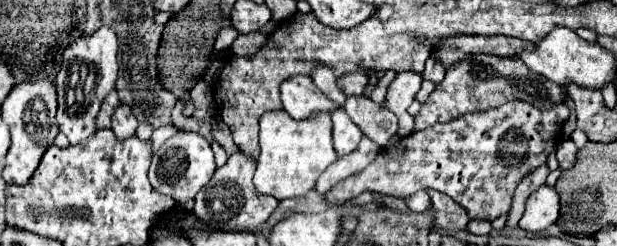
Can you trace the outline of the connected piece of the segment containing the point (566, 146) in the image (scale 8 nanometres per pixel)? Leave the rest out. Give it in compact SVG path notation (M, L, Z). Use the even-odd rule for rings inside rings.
M566 139L564 143L560 143L558 145L558 151L556 151L558 161L560 161L560 167L562 169L570 169L574 165L574 161L576 161L576 153L578 153L578 147L574 145L572 139Z

